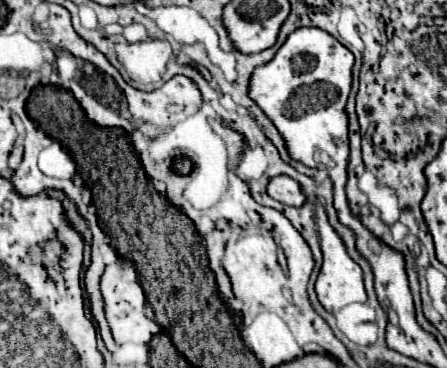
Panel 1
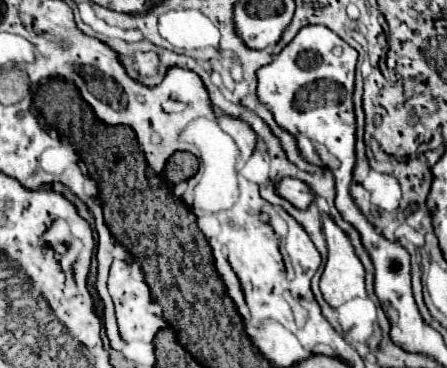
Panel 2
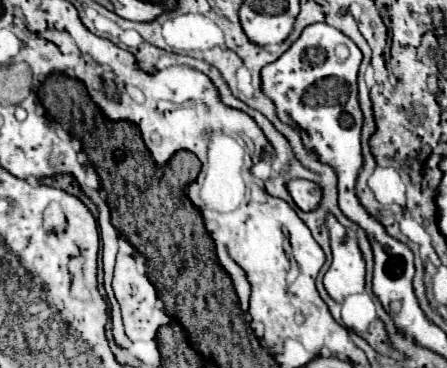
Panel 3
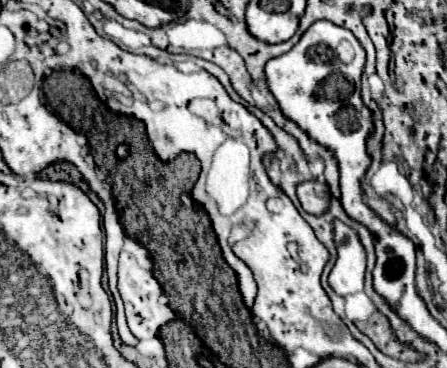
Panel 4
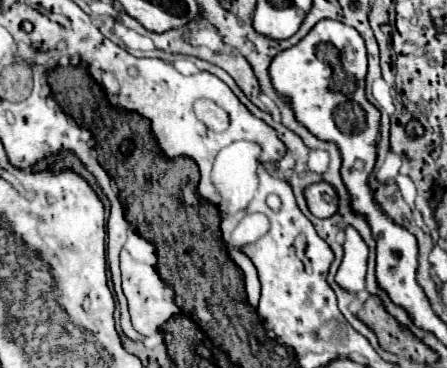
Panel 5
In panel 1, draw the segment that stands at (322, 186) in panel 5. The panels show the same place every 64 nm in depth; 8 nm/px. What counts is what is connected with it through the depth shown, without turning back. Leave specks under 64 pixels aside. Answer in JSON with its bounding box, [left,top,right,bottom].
[266,176,304,206]

